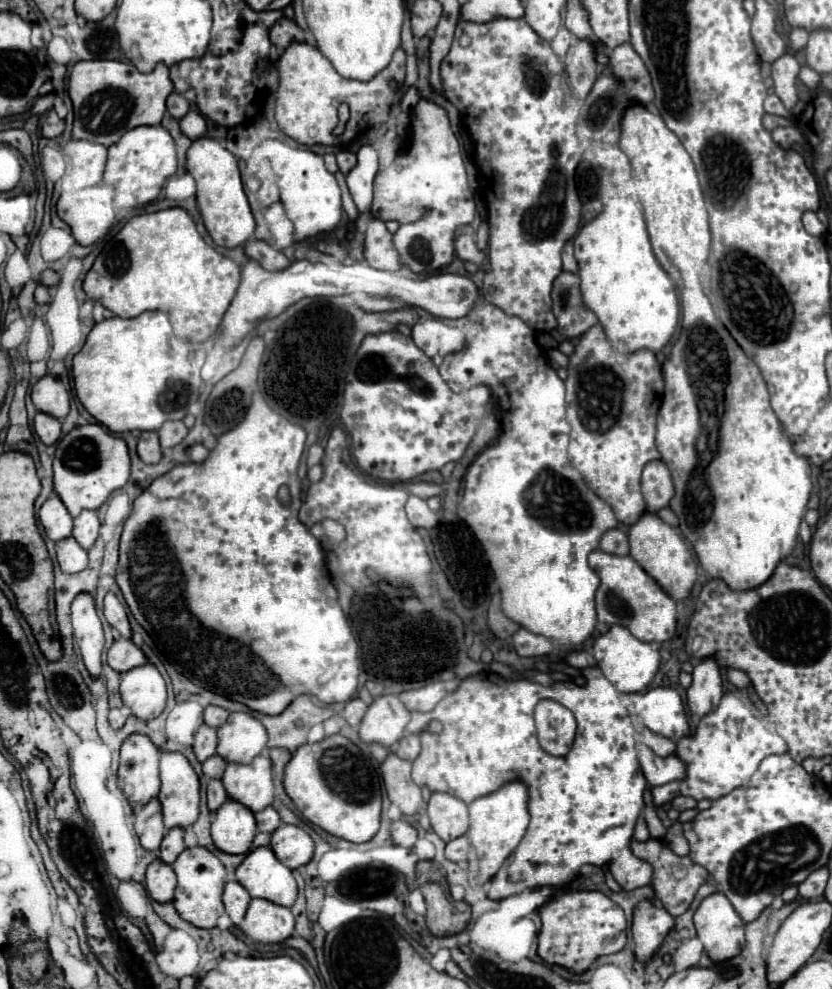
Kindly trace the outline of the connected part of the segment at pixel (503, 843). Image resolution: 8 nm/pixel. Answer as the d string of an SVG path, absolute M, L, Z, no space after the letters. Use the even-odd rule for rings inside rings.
M518 781L506 783L496 793L490 793L490 795L480 797L474 803L470 803L470 827L466 831L466 837L470 839L470 845L478 857L478 871L474 875L476 885L488 883L498 873L498 869L502 867L506 857L522 841L528 823L530 823L528 791L526 791L524 783L518 783Z

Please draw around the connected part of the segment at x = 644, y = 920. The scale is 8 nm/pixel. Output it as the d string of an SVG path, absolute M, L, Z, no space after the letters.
M642 901L634 911L632 937L636 943L636 959L646 963L662 945L668 931L674 927L674 917L660 905Z

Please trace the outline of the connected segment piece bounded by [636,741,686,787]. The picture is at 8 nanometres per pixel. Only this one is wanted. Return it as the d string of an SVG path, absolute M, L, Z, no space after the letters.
M640 741L636 743L636 751L638 751L642 773L650 787L658 787L658 785L686 777L686 763L676 753L664 759L664 757L658 757L650 747L646 747Z

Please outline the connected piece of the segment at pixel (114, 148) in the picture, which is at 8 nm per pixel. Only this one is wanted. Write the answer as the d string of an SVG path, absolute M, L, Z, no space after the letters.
M162 125L144 127L146 129L136 127L126 131L118 143L108 147L108 161L102 183L114 187L116 209L130 209L154 201L160 195L164 181L176 173L176 149L170 133Z

